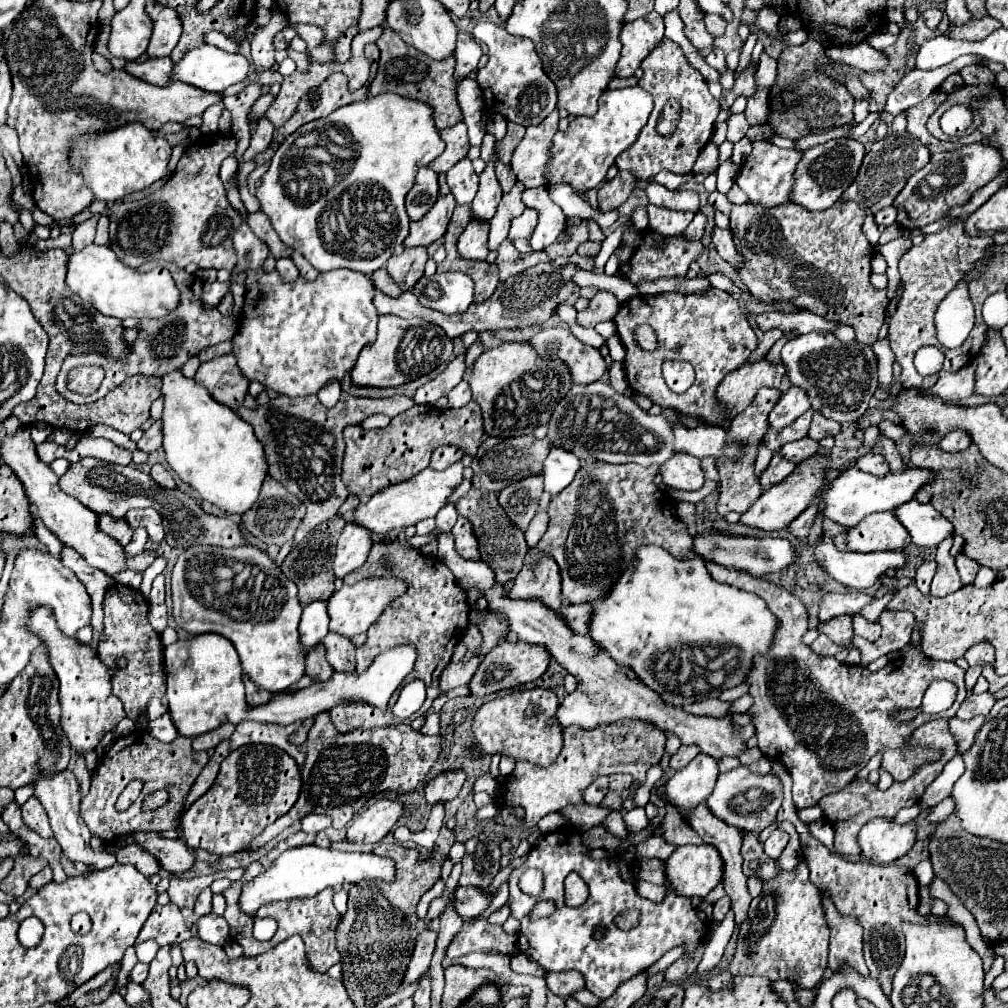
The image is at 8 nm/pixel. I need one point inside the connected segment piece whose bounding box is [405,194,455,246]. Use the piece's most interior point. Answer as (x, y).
(431, 227)

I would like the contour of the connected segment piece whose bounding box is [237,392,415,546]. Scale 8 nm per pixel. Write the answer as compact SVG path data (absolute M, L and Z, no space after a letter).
M343 392L333 408L325 408L317 400L317 396L277 396L271 398L265 406L239 406L237 414L253 426L255 436L265 446L265 454L269 460L269 476L279 480L293 496L297 496L307 506L307 514L295 532L293 546L301 542L317 524L325 522L327 518L333 518L349 494L345 484L341 482L341 460L345 448L343 428L349 424L361 424L367 416L377 412L395 418L413 404L413 398L401 394L393 398L359 398L351 396L349 392Z

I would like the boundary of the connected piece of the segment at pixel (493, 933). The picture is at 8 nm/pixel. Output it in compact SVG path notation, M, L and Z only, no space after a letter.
M487 918L465 920L461 930L453 936L451 944L445 948L445 958L461 958L471 952L483 954L511 954L517 950L517 936L509 936L503 926L491 924Z

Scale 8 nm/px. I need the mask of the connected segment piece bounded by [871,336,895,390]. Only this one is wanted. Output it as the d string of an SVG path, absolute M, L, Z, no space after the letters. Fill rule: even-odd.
M889 336L883 340L877 340L873 346L875 358L877 358L877 372L879 372L879 382L885 390L891 388L891 378L893 378L893 352L889 348Z

